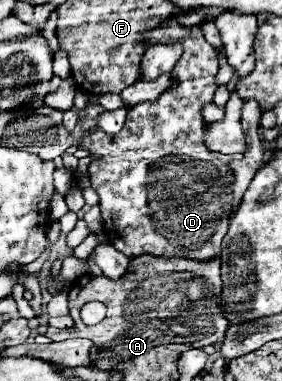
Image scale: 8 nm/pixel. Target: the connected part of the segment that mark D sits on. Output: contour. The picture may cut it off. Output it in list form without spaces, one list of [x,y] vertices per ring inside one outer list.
[[[193,29],[181,45],[185,51],[173,69],[179,79],[179,87],[165,91],[153,103],[129,107],[125,127],[117,135],[109,135],[97,129],[81,143],[87,153],[101,153],[101,159],[93,161],[93,165],[89,167],[89,179],[91,187],[99,195],[99,209],[107,241],[127,257],[139,257],[147,253],[155,257],[185,257],[193,261],[217,259],[221,257],[221,241],[233,215],[235,175],[229,163],[231,159],[235,159],[235,155],[213,153],[205,149],[201,141],[201,137],[205,135],[201,107],[213,101],[213,93],[217,89],[217,51],[205,41],[203,33],[199,33],[197,29]]]

